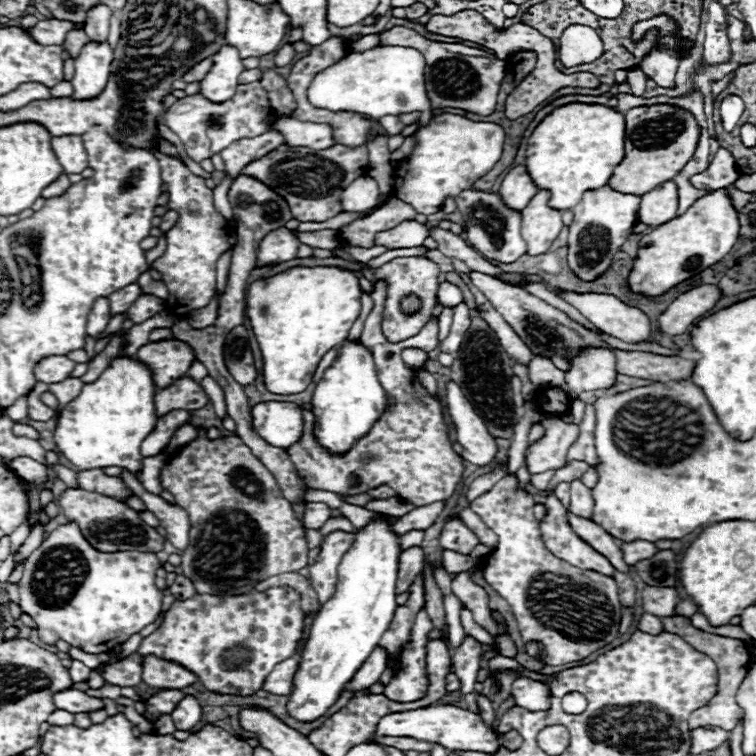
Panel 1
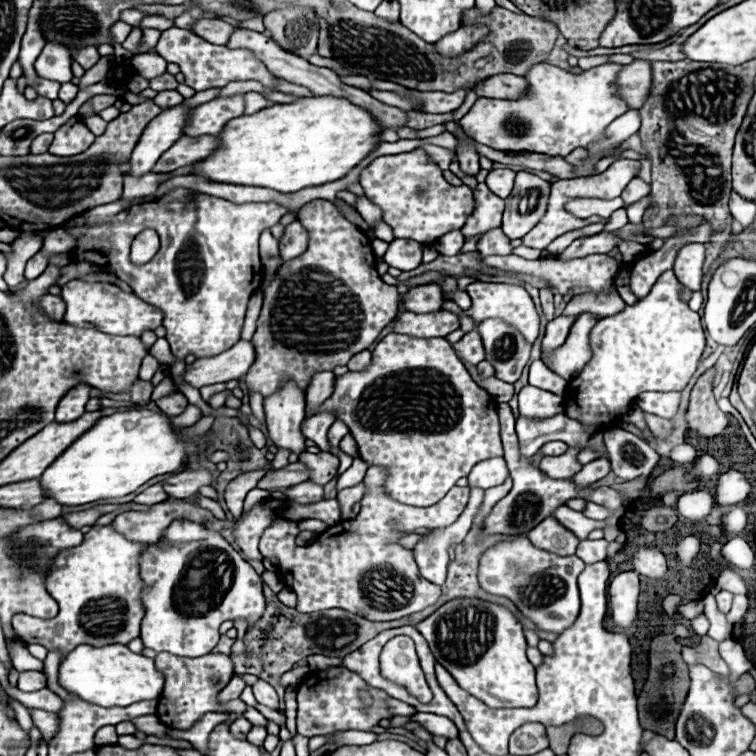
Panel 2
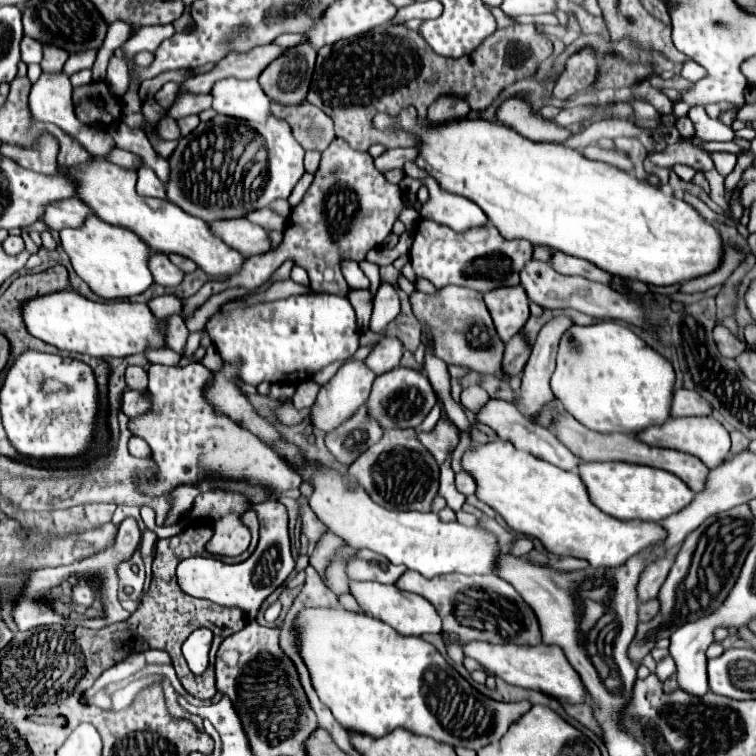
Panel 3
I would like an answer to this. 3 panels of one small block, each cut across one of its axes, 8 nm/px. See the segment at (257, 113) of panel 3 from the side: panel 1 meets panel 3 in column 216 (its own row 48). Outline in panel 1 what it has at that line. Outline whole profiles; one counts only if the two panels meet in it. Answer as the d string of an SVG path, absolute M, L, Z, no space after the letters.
M108 40L102 44L88 42L82 48L80 56L74 60L76 74L72 78L72 86L74 86L72 98L86 100L100 94L100 90L104 90L108 82L112 58L114 58L114 50L108 44Z

